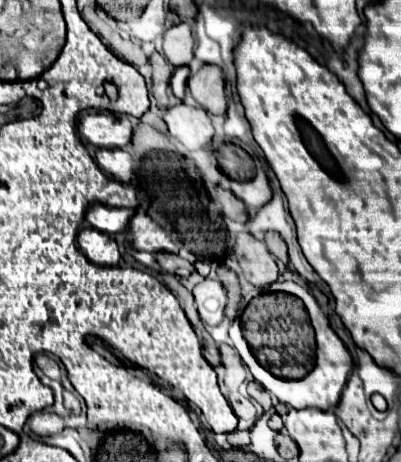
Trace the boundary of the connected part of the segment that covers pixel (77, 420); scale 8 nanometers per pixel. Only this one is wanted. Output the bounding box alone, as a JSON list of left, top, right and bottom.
[66,395,87,429]

